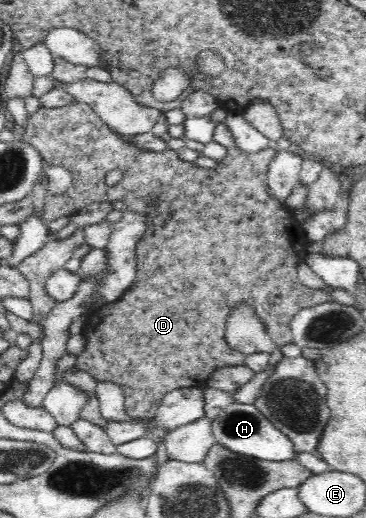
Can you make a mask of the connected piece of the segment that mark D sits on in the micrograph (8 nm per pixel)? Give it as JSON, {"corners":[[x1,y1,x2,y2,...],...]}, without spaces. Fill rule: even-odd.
{"corners":[[74,101,73,103,58,107,50,108,42,105,34,114,29,115,25,124,25,133,23,139,32,144,36,150,43,156,43,160,49,165,58,165,68,168,72,172,72,186,60,195,46,195,44,204,43,221,49,223,62,218,62,216,72,216,88,204,94,202,114,202,122,200,128,210,147,215,147,230,145,236,138,241,136,246,135,258,137,261,137,272,133,280,132,286,117,301,102,304,99,308,88,313,84,330,81,333,87,338,87,346,84,352,77,356,76,369,90,373,97,381,114,382,121,385,124,391,124,406,128,416,134,418,151,418,158,412,162,398,168,392,176,388,188,387,204,387,207,384,208,377,215,368,225,366,240,366,245,364,247,355,232,349,225,340,226,324,228,324,228,316,240,306,240,304,250,304,255,310,256,316,264,323,270,339,281,347,293,342,291,334,292,317,304,308,312,308,318,304,332,301,330,293,324,289,312,289,306,287,300,279,298,279,297,268,303,262,307,255,308,240,303,230,303,224,296,221,291,210,288,210,278,199,273,198,268,190,267,172,269,164,272,162,278,150,274,145,258,150,258,152,238,152,238,164,236,162,220,162,214,169,200,168,188,162,180,160,177,151,162,150,162,152,150,152,149,150,140,150,129,140,122,140,120,134,114,134,114,131,92,110,89,104],[112,170,121,170,123,177,116,186,108,186,105,183,106,175]]}

